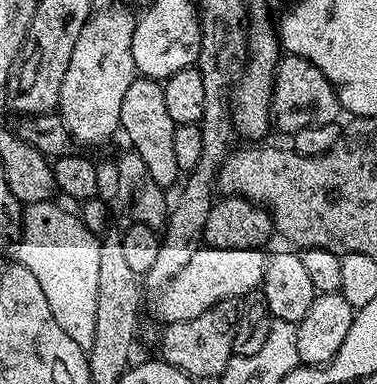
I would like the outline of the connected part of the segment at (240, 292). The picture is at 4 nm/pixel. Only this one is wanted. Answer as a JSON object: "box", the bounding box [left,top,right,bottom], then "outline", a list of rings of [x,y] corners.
{"box":[153,246,268,325],"outline":[[[203,246],[192,254],[192,262],[168,282],[162,291],[153,297],[154,312],[163,325],[188,322],[188,318],[200,318],[212,306],[225,300],[249,297],[261,289],[266,279],[268,256],[261,248],[248,250],[220,250]]]}

